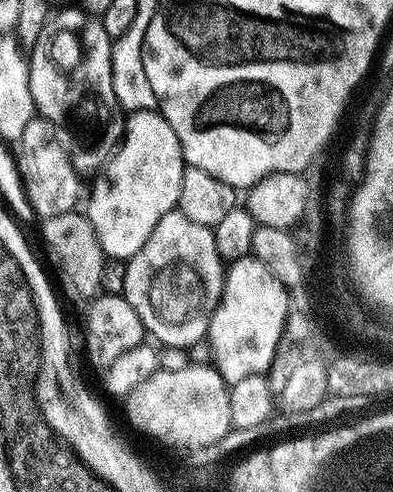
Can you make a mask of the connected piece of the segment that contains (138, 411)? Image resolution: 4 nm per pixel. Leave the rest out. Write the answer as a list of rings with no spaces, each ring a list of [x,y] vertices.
[[[189,364],[186,368],[181,368],[180,371],[170,371],[168,369],[159,368],[154,375],[139,386],[130,386],[128,392],[130,395],[126,398],[126,418],[139,430],[142,434],[147,434],[150,438],[155,438],[158,442],[167,442],[168,447],[174,448],[178,444],[198,444],[207,448],[212,448],[216,442],[220,441],[229,430],[232,430],[232,408],[230,407],[230,386],[222,379],[220,372],[213,365],[196,366]]]

